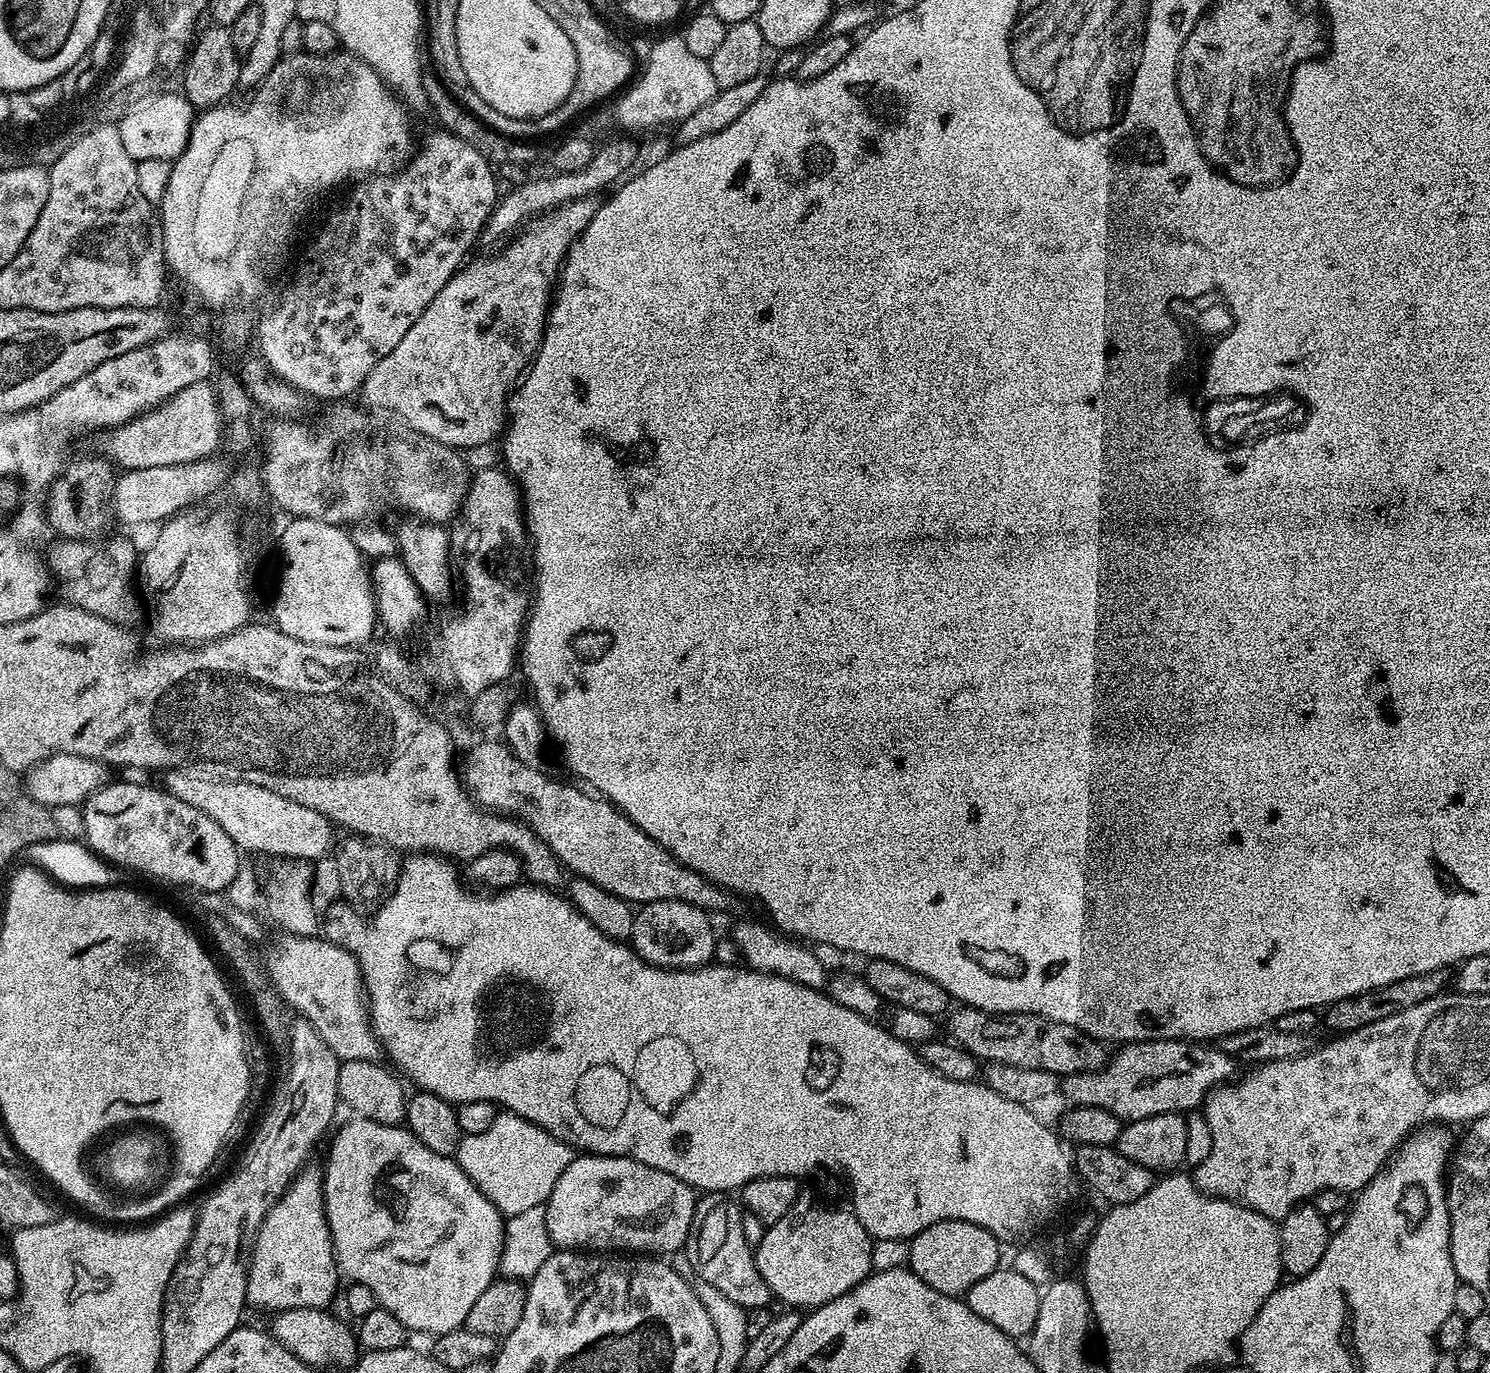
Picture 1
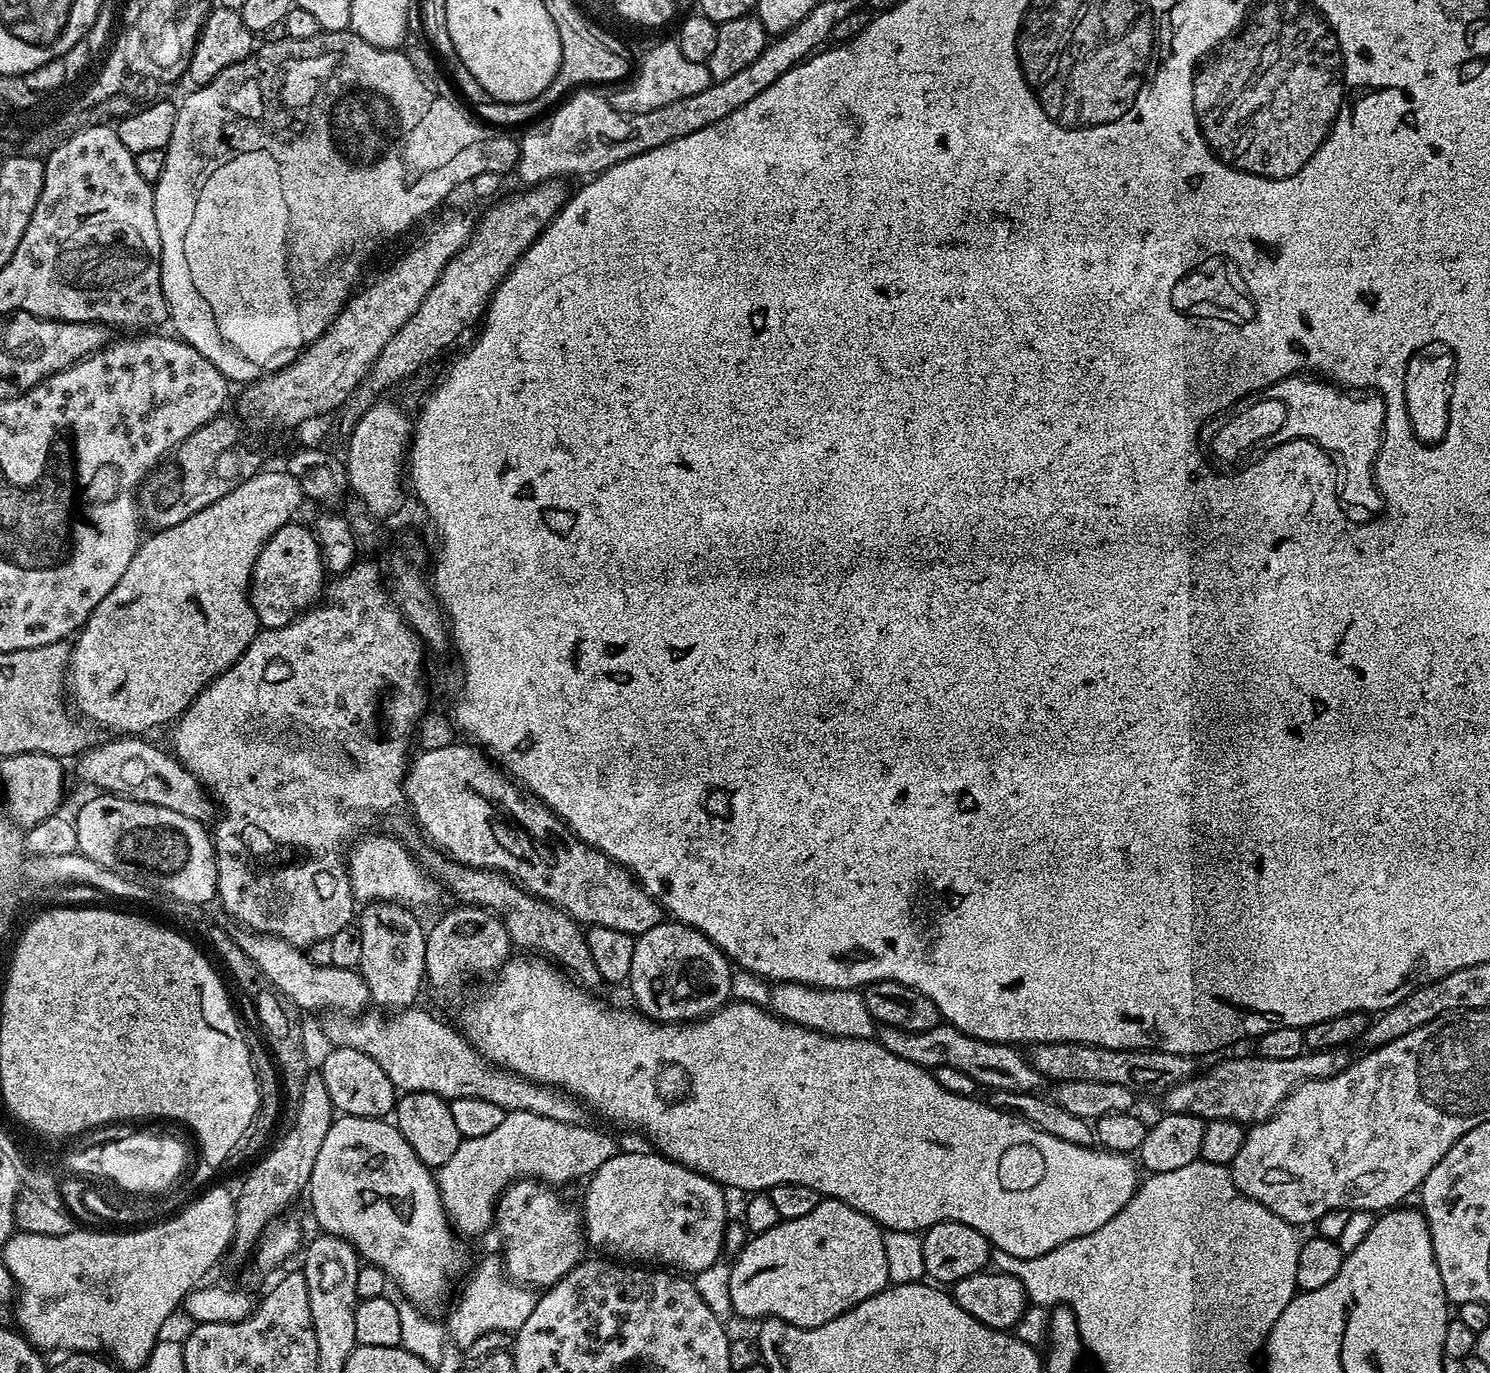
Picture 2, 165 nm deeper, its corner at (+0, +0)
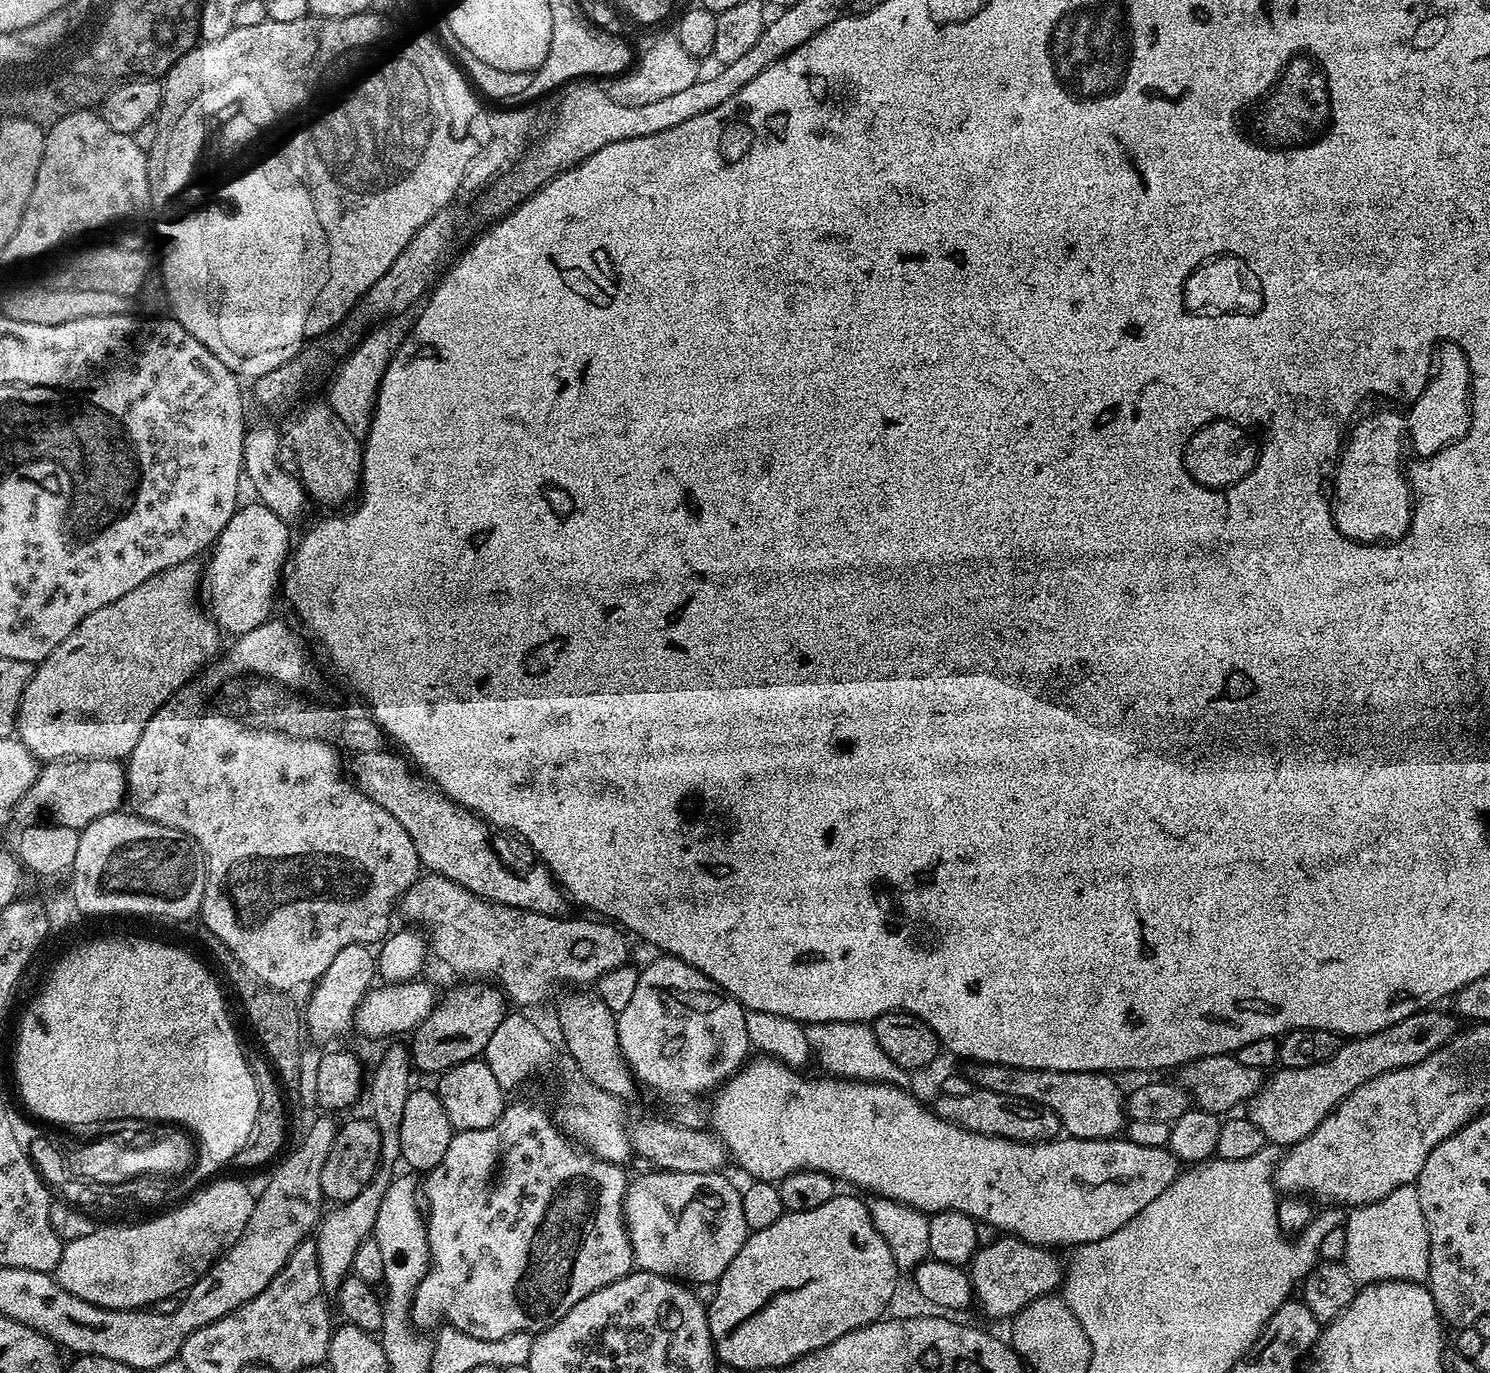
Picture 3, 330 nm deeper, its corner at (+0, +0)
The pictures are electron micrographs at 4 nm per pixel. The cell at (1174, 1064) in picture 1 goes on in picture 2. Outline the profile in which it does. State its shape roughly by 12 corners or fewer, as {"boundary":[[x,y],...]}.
{"boundary":[[1349,1049],[1224,1060],[1163,1093],[1202,1121],[1271,1120],[1304,1080],[1350,1062]]}

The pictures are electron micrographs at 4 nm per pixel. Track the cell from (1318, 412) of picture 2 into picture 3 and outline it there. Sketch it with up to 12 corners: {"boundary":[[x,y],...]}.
{"boundary":[[1456,344],[1411,401],[1376,412],[1334,464],[1330,511],[1358,544],[1412,524],[1404,435],[1420,458],[1459,444],[1472,375]]}

